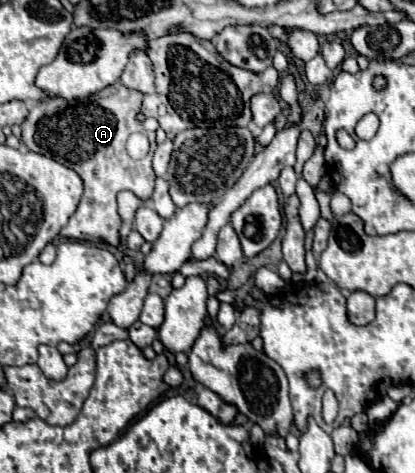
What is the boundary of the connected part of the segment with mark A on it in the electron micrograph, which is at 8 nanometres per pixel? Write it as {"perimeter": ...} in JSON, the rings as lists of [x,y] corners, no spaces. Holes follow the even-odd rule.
{"perimeter":[[[117,82],[89,98],[75,100],[71,104],[61,102],[61,98],[43,98],[31,108],[27,120],[21,124],[21,140],[31,152],[61,162],[63,166],[75,170],[85,182],[85,192],[79,200],[79,206],[69,218],[67,226],[61,230],[61,236],[87,242],[105,240],[111,246],[119,246],[117,232],[123,222],[117,212],[117,194],[121,190],[129,190],[139,200],[151,198],[155,184],[151,156],[157,144],[155,132],[147,132],[135,118],[141,108],[141,100],[141,92],[131,88],[125,90],[125,86]],[[133,132],[145,134],[151,142],[151,152],[143,160],[133,160],[125,150],[125,142]]]}

